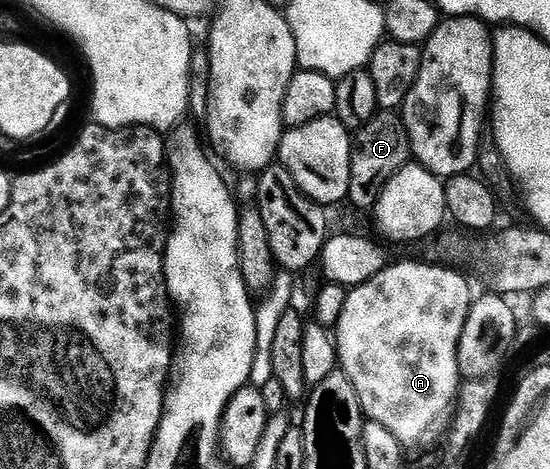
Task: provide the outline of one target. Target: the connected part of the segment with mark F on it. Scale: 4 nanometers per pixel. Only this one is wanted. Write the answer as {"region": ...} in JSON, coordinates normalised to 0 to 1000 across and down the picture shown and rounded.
{"region":[[[696,235],[676,249],[642,290],[635,405],[631,407],[636,441],[680,446],[696,399],[744,348],[749,333],[747,296],[740,292],[740,271],[716,237]]]}

